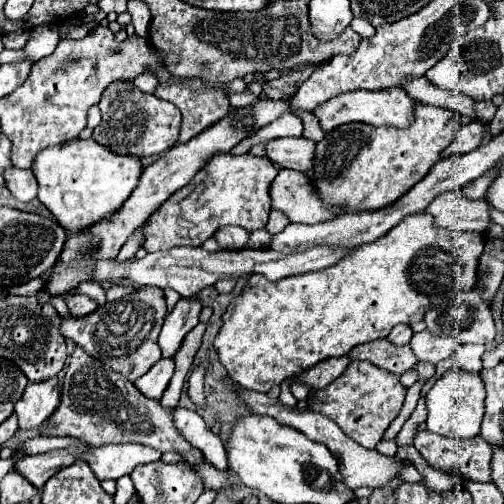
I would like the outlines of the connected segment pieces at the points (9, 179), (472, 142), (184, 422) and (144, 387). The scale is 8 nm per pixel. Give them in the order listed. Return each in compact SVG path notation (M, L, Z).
M9 167L5 169L5 187L11 191L11 195L23 203L29 203L37 195L37 181L31 173L31 169L17 169Z
M469 123L469 125L463 125L459 135L453 139L453 143L441 151L441 157L453 157L453 155L465 155L473 149L477 149L481 145L481 139L483 139L483 131L481 131L481 123Z
M177 407L173 413L173 423L177 431L185 435L185 441L193 443L193 447L199 447L205 453L205 459L213 467L227 469L227 457L221 445L221 438L205 425L197 411Z
M159 359L143 377L139 377L133 385L149 399L161 399L175 371L173 359Z

